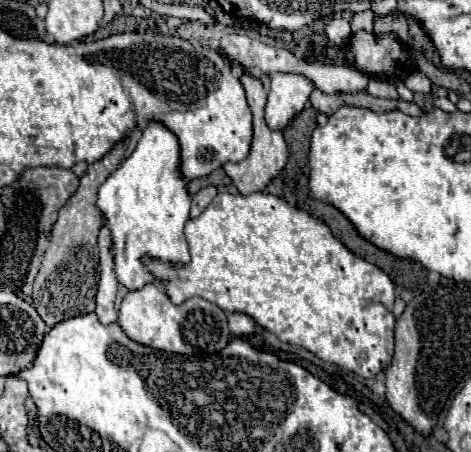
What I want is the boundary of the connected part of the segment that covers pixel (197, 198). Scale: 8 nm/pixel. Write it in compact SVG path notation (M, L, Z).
M206 186L202 188L198 194L192 196L192 210L190 210L190 218L196 218L204 212L204 208L212 202L212 198L216 196L216 188L214 186Z

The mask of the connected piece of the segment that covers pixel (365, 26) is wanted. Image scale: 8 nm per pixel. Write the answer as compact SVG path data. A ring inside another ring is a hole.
M364 10L364 12L360 12L360 14L352 14L352 20L350 20L352 32L358 32L358 30L368 30L368 32L372 32L374 16L376 16L376 14L372 14L372 10Z

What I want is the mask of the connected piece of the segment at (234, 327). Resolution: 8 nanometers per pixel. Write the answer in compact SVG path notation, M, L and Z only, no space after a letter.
M228 314L228 328L232 330L232 336L252 336L254 320L248 314Z

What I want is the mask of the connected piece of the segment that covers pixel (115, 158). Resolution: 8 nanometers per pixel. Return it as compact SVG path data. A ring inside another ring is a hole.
M126 138L120 140L102 160L88 164L86 174L80 178L78 190L68 198L68 202L60 208L58 220L52 228L50 246L44 254L40 272L34 280L34 306L42 320L48 326L54 326L66 318L80 316L94 312L96 302L96 290L100 282L100 266L98 266L98 230L104 224L104 218L100 210L96 210L96 194L100 184L108 178L112 170L118 168L118 164L124 160L126 152Z

